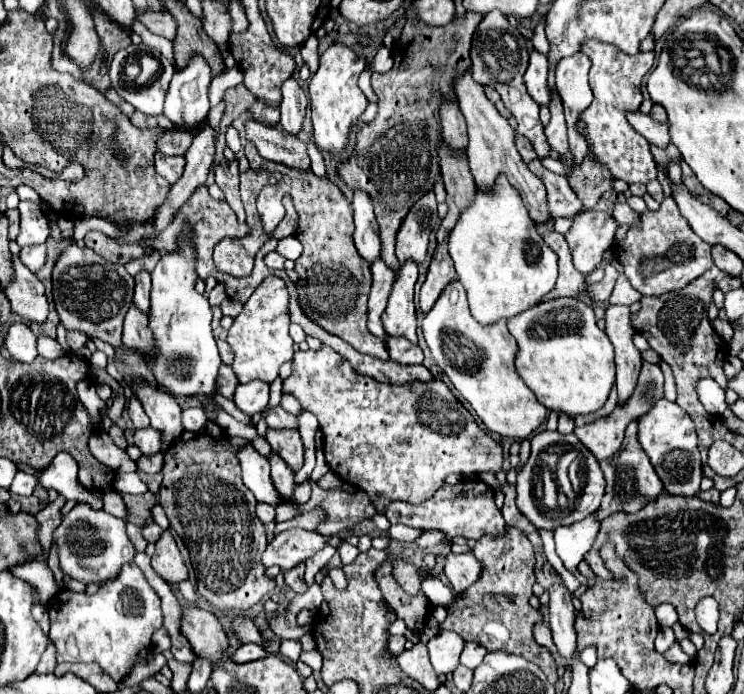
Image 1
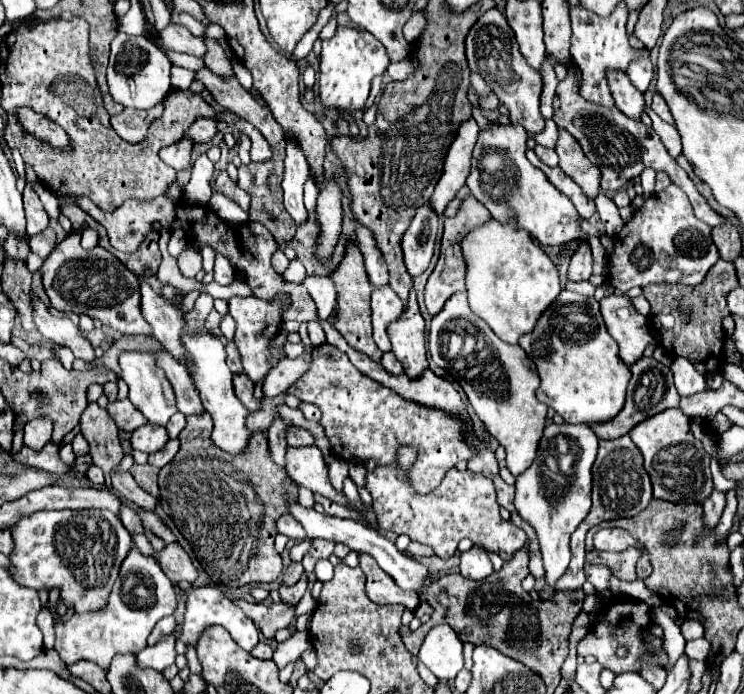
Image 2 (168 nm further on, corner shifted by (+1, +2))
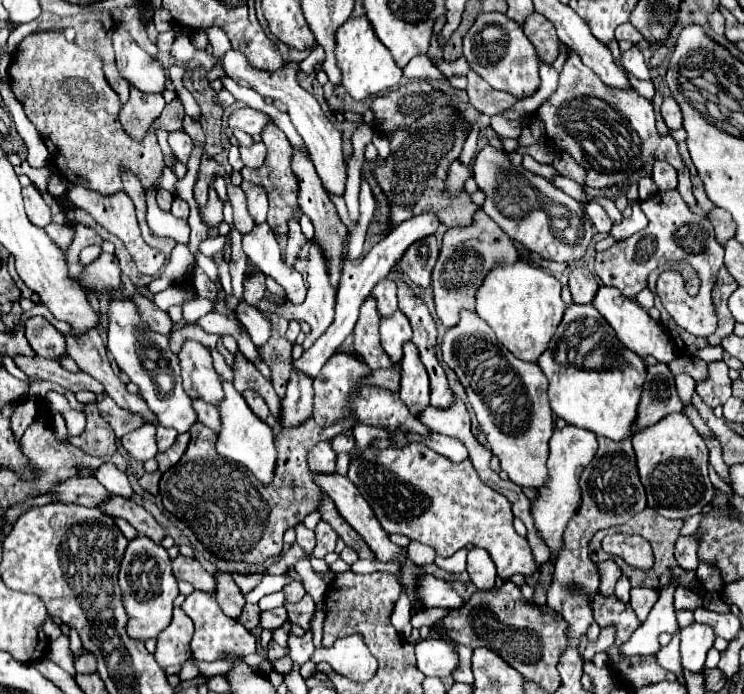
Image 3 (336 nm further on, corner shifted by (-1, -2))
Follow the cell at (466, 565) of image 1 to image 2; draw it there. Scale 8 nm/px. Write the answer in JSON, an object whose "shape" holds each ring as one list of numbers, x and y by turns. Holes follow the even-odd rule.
{"shape":[[473,547,473,549,465,551,465,553,461,553,461,565,459,567,461,567,463,577,475,579,475,581,485,579,485,577,489,577,493,573,493,565,491,565,487,553,483,549,479,549,479,547]]}

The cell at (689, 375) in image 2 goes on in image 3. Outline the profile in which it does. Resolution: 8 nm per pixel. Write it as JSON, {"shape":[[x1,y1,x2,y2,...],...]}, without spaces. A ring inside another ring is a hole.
{"shape":[[681,373,675,377,675,385,677,385,677,393,681,397,681,401,689,407,693,405,693,395,695,395,695,387,697,387,697,381,687,375,687,373]]}

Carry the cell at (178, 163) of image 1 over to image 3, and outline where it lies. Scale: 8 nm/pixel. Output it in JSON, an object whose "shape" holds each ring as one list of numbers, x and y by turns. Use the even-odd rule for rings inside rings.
{"shape":[[173,131,167,141,169,141,169,147,171,147,175,159,181,163,187,163,189,155,191,155,191,147,193,147,191,137,185,131]]}

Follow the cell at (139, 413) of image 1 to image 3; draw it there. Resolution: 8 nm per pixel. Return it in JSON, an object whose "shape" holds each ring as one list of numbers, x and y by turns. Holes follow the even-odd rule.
{"shape":[[105,395,103,401,99,403,99,413,111,425,117,439,121,439,123,435,127,435,127,433,139,429,141,425,145,425,143,419,139,419,139,415,115,405,115,401,109,395]]}

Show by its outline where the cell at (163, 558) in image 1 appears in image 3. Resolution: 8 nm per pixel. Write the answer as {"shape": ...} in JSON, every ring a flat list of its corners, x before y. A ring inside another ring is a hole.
{"shape":[[177,555,173,559,173,575,177,577,177,581,189,581,199,591,215,591,213,575,209,575,193,557]]}

